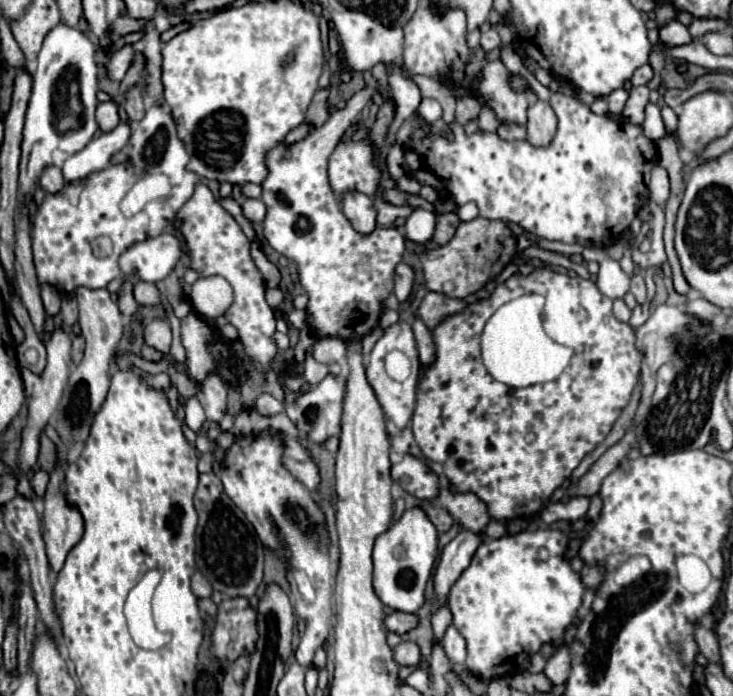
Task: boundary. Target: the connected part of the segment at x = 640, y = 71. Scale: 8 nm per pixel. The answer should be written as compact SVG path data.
M642 65L642 67L638 67L634 71L630 83L632 83L632 87L638 87L638 85L646 85L650 79L652 79L652 67L650 65Z

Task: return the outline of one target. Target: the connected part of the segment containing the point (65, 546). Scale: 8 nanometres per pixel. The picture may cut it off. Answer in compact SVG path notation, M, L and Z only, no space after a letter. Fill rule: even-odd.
M58 461L54 471L50 473L50 483L44 497L46 509L42 515L42 533L44 533L46 553L54 573L62 569L66 555L80 541L80 535L84 533L80 513L74 507L68 507L64 495L60 493L62 479L64 479L64 467Z

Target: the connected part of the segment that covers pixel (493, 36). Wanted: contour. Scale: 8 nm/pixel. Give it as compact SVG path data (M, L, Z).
M488 29L482 33L482 37L480 37L480 49L482 51L492 51L500 45L502 45L502 41L500 41L500 35L496 29Z

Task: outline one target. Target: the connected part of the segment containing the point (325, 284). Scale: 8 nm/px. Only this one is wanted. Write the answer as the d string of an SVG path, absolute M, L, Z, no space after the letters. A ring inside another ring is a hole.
M372 81L368 83L362 91L354 93L348 105L342 111L336 111L330 115L330 119L310 131L302 141L290 145L290 147L276 147L268 153L268 177L262 183L262 201L266 205L266 219L264 219L264 237L272 249L276 249L280 255L284 255L288 261L298 265L298 281L304 287L308 295L308 307L306 307L306 323L316 339L322 337L338 337L346 343L358 341L366 337L372 329L378 327L380 315L386 309L386 299L394 291L394 275L396 275L396 265L402 261L404 251L406 251L406 241L402 233L392 225L392 227L380 227L368 235L358 233L346 215L342 213L342 203L334 195L330 183L328 183L328 157L330 151L336 149L340 143L344 131L352 125L352 121L360 115L360 111L372 101L372 95L378 91L378 83ZM368 253L370 267L356 267L358 257Z

